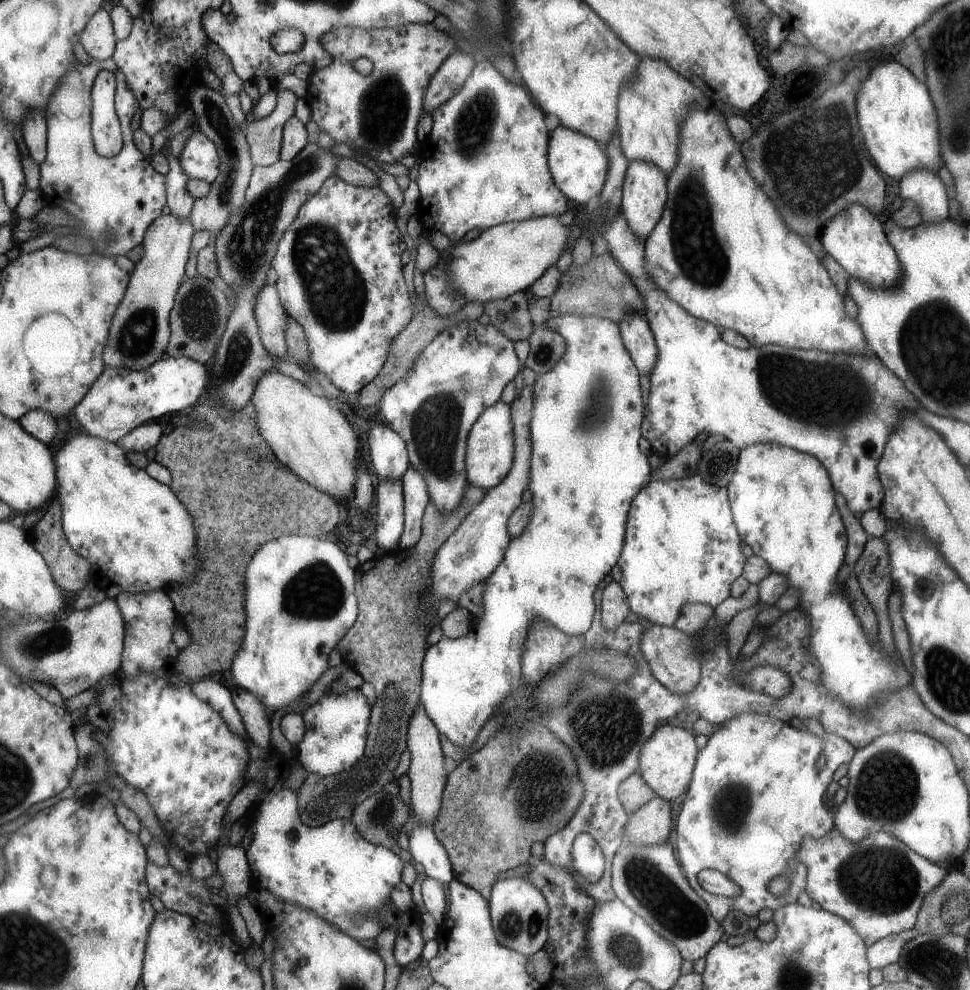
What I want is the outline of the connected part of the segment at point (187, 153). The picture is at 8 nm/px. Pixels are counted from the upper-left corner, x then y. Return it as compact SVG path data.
M194 130L179 154L190 179L212 182L221 174L221 156L218 147L200 130Z

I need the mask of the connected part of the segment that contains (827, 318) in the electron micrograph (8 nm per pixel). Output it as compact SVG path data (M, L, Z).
M690 108L688 116L681 126L680 159L674 167L672 174L668 176L669 198L665 206L665 212L660 222L653 229L652 234L645 240L646 265L653 277L654 285L662 288L674 301L677 301L686 312L692 313L695 317L709 321L717 325L721 330L732 329L739 332L750 341L751 346L764 346L766 344L778 344L788 348L804 350L824 350L824 352L846 352L855 358L872 356L870 354L869 341L866 340L865 332L862 332L861 324L855 318L850 318L846 312L844 296L838 292L832 278L828 280L828 270L820 264L820 260L812 254L808 244L800 238L800 235L792 228L788 228L786 220L774 204L768 200L757 180L749 172L747 158L742 149L741 142L734 140L730 128L726 126L724 118L716 114L714 110L706 112L700 108Z

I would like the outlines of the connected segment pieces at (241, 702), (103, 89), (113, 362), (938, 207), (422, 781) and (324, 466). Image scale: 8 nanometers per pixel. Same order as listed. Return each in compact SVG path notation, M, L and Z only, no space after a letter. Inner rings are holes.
M240 688L232 691L232 697L234 704L237 705L238 712L241 712L241 716L244 718L249 738L260 745L261 748L271 749L271 719L268 718L266 708L262 706L262 702L254 694Z
M102 70L92 88L92 134L100 156L114 157L122 152L122 127L116 100L118 90L117 72Z
M162 215L145 232L143 256L134 267L128 290L113 322L109 346L104 355L108 367L141 371L166 357L172 334L169 314L174 306L174 294L186 270L190 240L194 234L189 218Z
M914 168L914 172L908 172L899 181L899 196L903 200L912 200L920 208L918 212L923 222L938 224L949 218L946 187L932 168Z
M418 704L418 712L414 712L410 720L409 748L411 752L411 763L407 771L410 778L411 802L410 808L414 808L414 816L418 826L434 826L440 806L442 806L442 794L446 786L446 768L444 767L444 753L440 745L439 728L430 720L424 706Z
M270 370L262 376L251 403L257 409L261 434L281 464L334 500L350 494L356 480L356 464L360 464L358 460L362 458L360 439L334 401L314 396L302 382L278 370Z

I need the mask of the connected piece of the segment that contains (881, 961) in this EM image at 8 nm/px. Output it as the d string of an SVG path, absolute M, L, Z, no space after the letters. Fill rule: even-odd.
M916 926L906 932L898 932L877 940L869 948L869 961L874 968L883 969L889 964L896 963L901 958L902 948L906 946L919 932Z

